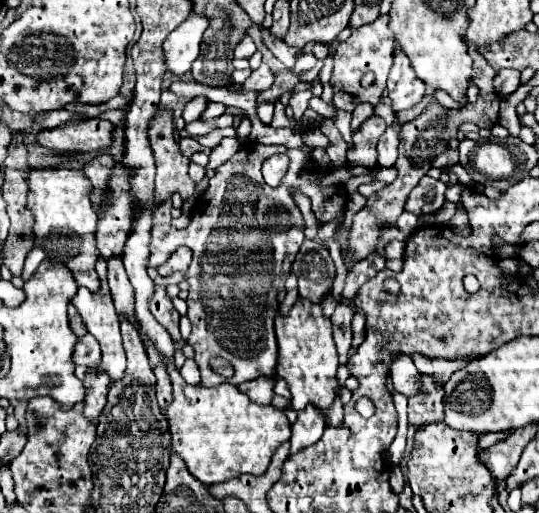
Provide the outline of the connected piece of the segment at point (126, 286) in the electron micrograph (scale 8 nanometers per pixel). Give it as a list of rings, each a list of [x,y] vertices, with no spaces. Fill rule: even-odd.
[[[114,255],[106,263],[108,263],[108,285],[110,285],[110,291],[112,291],[116,313],[122,313],[122,309],[126,309],[126,313],[130,313],[130,321],[134,321],[134,313],[132,313],[134,289],[130,289],[130,281],[126,277],[122,257]]]

